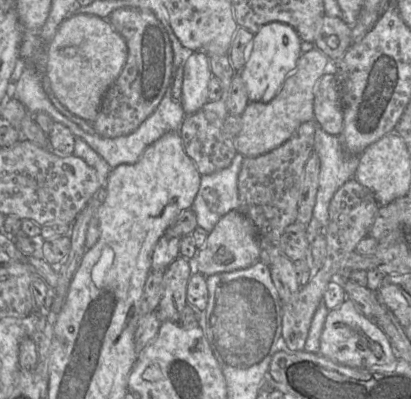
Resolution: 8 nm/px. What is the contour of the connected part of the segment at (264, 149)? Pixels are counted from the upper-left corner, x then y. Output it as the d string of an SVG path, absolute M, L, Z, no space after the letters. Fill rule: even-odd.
M320 50L302 53L295 70L286 78L280 90L269 102L249 102L241 115L242 127L235 138L237 152L244 157L268 153L287 141L304 122L314 119L315 88L319 79L331 68L331 62Z

